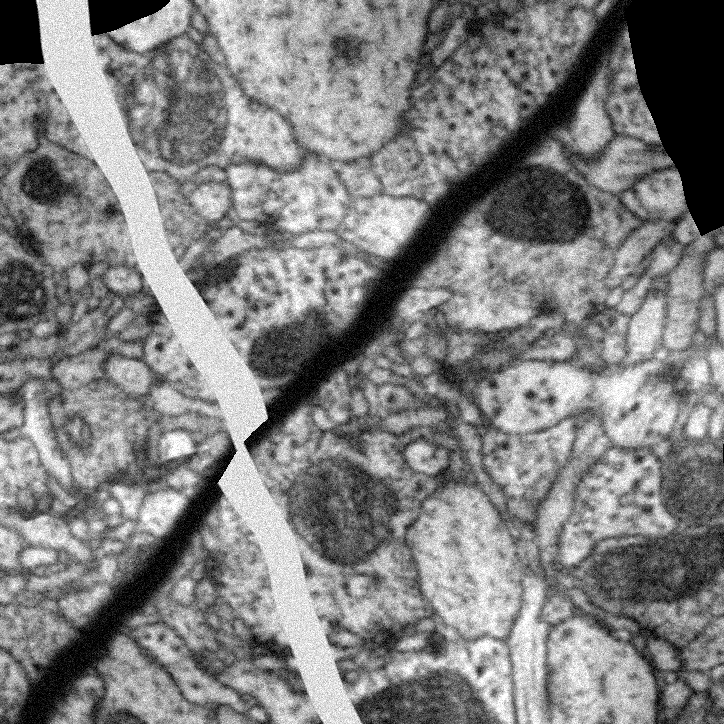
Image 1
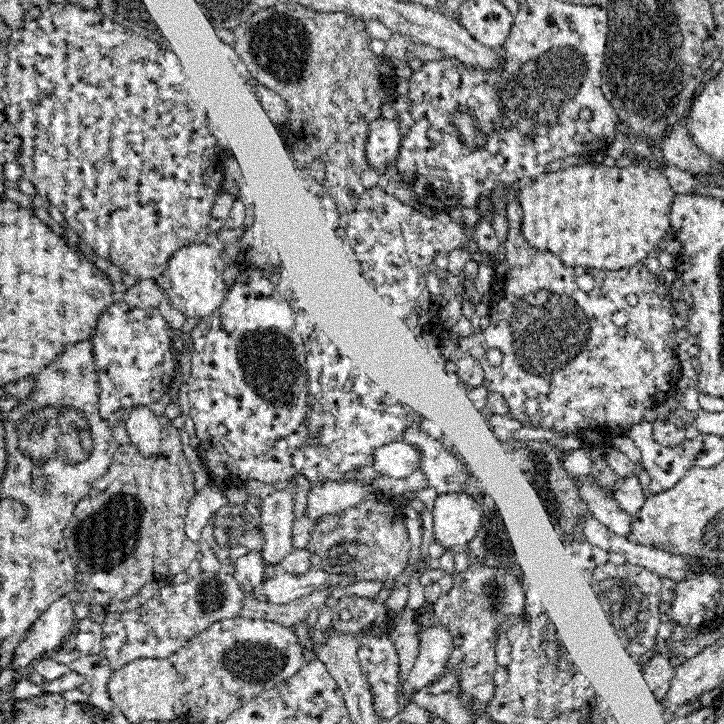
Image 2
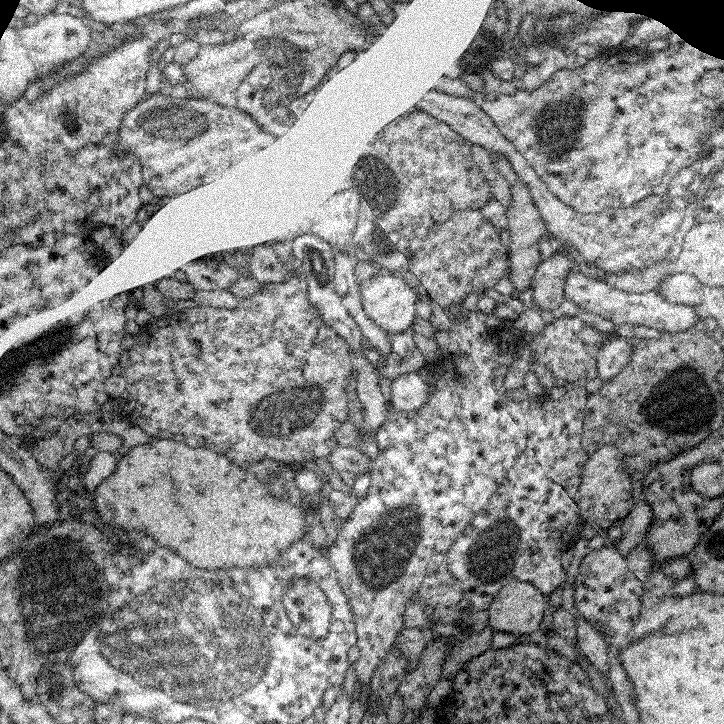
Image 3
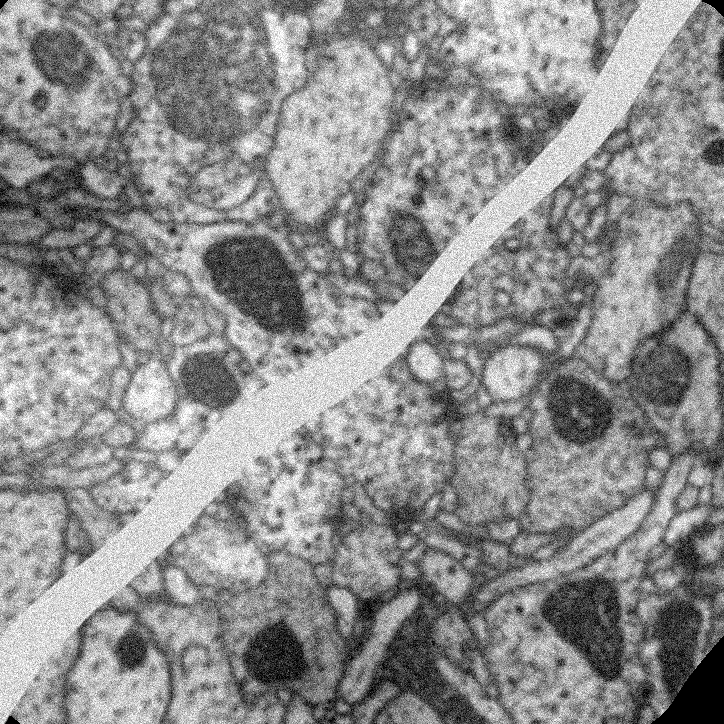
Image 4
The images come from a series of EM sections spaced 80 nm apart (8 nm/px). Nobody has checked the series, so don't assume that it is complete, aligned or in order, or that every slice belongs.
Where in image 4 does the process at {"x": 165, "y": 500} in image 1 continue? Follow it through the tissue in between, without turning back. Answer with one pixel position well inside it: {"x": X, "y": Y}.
{"x": 510, "y": 372}

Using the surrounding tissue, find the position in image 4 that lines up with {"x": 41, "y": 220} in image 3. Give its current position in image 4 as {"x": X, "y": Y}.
{"x": 649, "y": 94}

